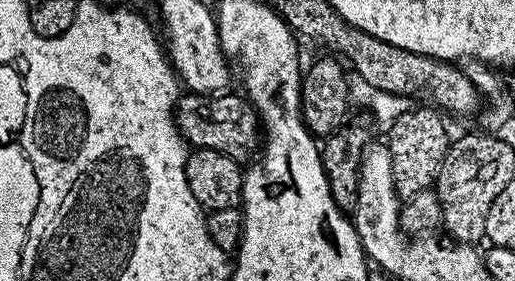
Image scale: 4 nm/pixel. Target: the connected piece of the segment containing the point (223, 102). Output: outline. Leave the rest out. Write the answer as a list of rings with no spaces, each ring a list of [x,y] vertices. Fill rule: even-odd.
[[[187,91],[178,97],[174,122],[178,126],[178,131],[182,133],[182,139],[195,149],[211,148],[220,154],[231,156],[236,161],[246,162],[260,148],[260,117],[249,99],[241,95],[240,97],[230,95],[201,96],[198,92]]]

